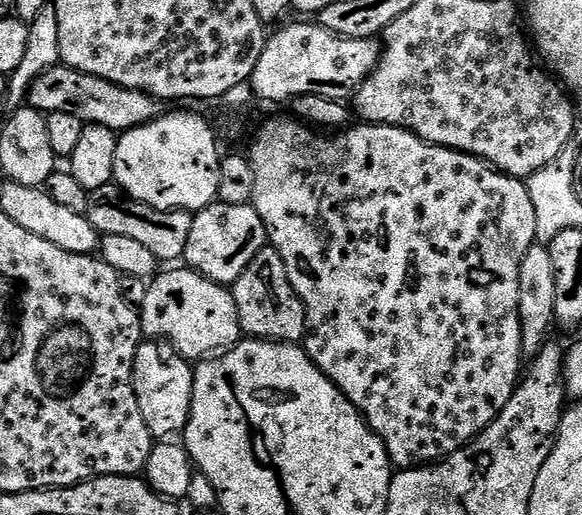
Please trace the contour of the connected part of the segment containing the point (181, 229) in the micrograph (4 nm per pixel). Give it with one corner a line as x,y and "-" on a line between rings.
116,183
99,186
99,190
91,190
88,194
87,210
84,215
101,236
119,234
122,238
131,238
135,242
140,242
146,250
151,250
151,254
155,254
158,262
165,260
177,262
184,257
187,238
191,235
194,213
182,212
180,208
159,210
140,204
138,200
129,199

